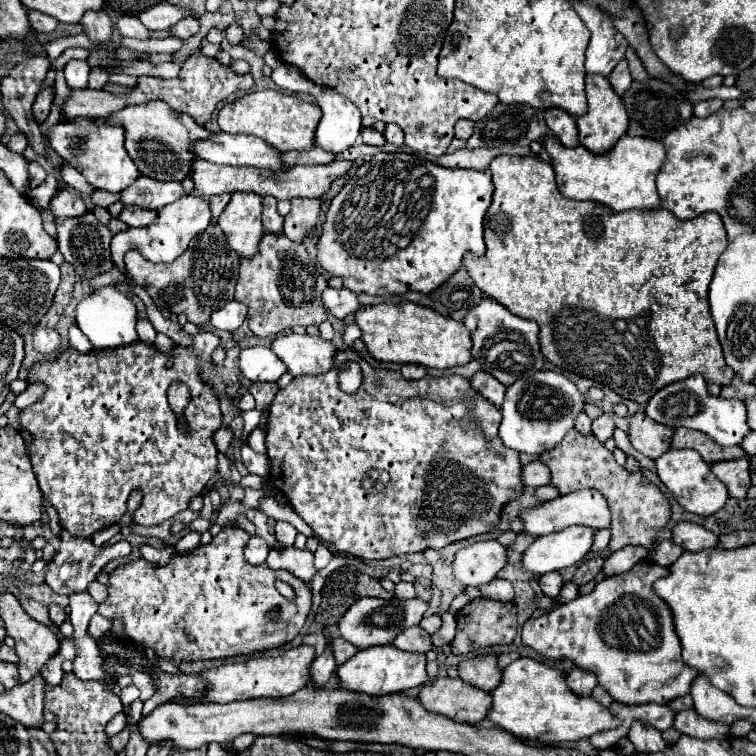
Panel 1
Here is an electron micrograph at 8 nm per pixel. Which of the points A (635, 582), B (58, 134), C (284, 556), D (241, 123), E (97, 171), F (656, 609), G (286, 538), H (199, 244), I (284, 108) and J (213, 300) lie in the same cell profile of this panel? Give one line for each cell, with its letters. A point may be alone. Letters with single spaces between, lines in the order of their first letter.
A F
B E
C
D I
G
H J

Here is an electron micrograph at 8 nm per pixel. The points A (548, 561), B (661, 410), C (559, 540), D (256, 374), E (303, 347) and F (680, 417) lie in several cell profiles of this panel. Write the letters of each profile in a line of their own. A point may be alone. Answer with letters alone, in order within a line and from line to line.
A C
B F
D
E

